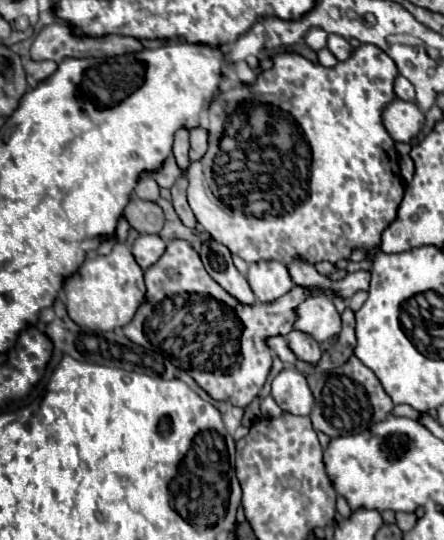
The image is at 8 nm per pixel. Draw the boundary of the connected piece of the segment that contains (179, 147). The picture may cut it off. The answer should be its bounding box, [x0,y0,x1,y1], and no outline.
[173,127,189,169]

